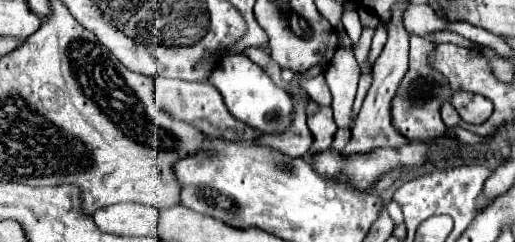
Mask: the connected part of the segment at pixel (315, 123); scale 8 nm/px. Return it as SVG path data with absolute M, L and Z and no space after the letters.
M320 107L320 111L312 117L308 117L308 129L312 131L314 143L308 151L308 155L312 153L324 153L324 149L330 147L334 133L336 133L336 123L332 119L332 109L330 107Z

